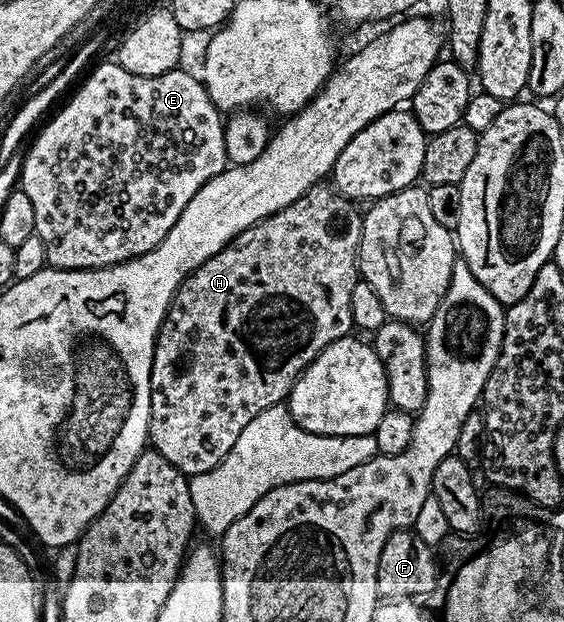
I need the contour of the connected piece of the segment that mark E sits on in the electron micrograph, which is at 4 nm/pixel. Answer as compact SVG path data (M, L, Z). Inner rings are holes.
M117 61L110 63L102 63L86 80L82 83L82 88L71 97L66 103L66 108L39 133L34 139L34 144L30 147L30 152L26 155L26 160L22 163L22 183L20 179L20 190L28 193L28 201L32 201L32 213L36 213L36 221L34 222L34 234L40 237L40 241L44 241L44 249L46 250L46 262L49 266L56 269L68 269L69 271L83 271L84 269L96 269L97 267L111 267L117 263L123 263L129 259L135 259L137 255L148 253L156 245L160 245L160 241L164 241L164 237L168 233L168 229L172 229L172 225L176 225L176 221L180 217L180 213L184 213L184 205L188 205L188 201L192 201L192 197L196 197L196 193L208 181L212 181L212 177L216 177L221 171L225 171L228 166L226 158L226 146L224 145L224 126L223 112L218 110L218 106L212 101L212 97L206 92L206 85L202 82L197 74L189 75L183 69L175 69L164 73L163 75L153 75L152 77L144 77L136 73L128 73L128 69L124 69Z

